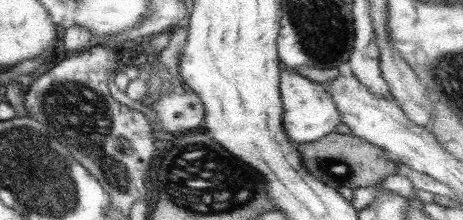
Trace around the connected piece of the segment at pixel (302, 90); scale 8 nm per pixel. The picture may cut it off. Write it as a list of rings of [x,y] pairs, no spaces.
[[[283,68],[279,74],[278,90],[282,102],[281,127],[286,138],[293,144],[314,142],[334,132],[339,122],[339,114],[330,101],[330,95],[321,87],[321,83],[304,78],[295,69]]]

